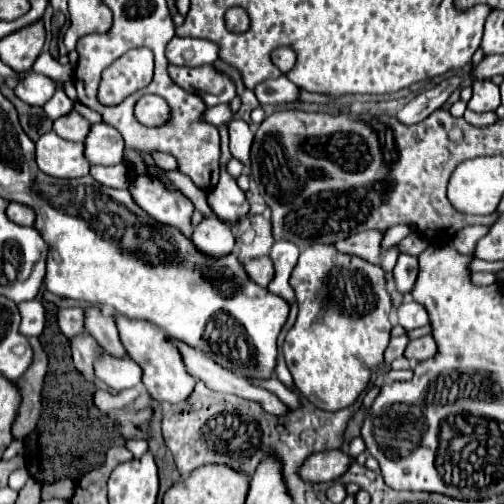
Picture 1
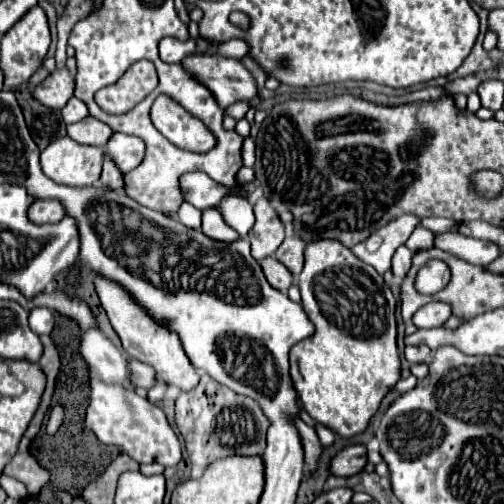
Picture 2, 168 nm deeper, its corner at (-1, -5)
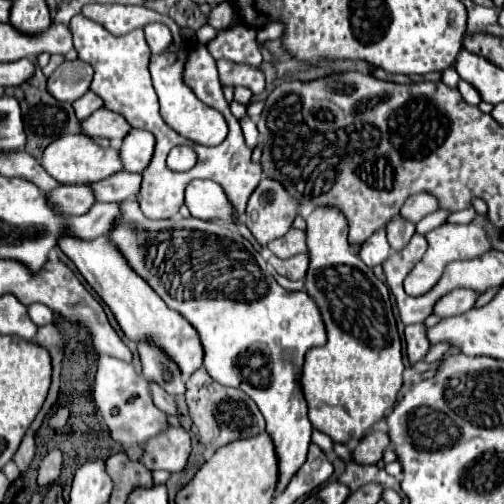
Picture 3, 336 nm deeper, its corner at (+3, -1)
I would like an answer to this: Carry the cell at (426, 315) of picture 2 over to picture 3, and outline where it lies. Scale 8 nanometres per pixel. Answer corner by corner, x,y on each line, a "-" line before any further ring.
456,289
456,291
450,291
444,297
440,297
436,301
432,313
438,317
454,317
454,315
460,315
460,313
466,313
468,309
472,309
474,301
476,301
474,291

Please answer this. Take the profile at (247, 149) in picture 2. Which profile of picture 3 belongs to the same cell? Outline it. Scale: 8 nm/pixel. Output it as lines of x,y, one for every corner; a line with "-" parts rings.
246,115
246,117
240,121
240,125
242,125
242,131
244,131
246,145
248,145
250,149
256,149
256,145
258,145
258,129
256,129
256,123

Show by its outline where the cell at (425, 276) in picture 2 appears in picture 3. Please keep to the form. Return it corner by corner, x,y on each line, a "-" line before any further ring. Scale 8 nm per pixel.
444,223
444,225
436,227
436,229
432,229
430,233
426,233
426,239
428,239
426,255
422,257
422,261
416,263
416,267
404,279
404,289
412,297
428,293
438,283
446,263
450,263
454,259
476,259
476,257
484,255
490,249
490,241
488,241
484,229
480,225
476,225
476,223
468,223
468,225
450,225
450,223

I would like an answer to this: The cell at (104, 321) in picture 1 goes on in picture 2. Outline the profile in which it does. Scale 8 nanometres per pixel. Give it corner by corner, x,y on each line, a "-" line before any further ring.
130,359
130,373
132,373
132,381
138,387
144,387
146,391
156,385
156,375
154,375
154,371
152,371
150,365
144,365
140,361

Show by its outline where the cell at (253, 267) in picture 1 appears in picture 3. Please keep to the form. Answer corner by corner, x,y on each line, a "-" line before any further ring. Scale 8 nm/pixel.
308,253
294,255
294,257
288,257
288,259
280,259
276,255
270,255
268,263
276,269
278,275
288,277
292,281
298,281
298,279
304,281
304,275
306,275
306,269
308,269

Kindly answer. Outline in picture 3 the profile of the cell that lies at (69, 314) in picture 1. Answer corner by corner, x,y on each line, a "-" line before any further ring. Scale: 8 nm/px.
98,353
104,355
98,355
98,361
96,361
96,379
94,379
94,401
98,405
98,409
102,411
102,417
104,417
104,423
108,425
110,433
112,433
112,439
120,441
126,445
126,453
130,459
138,461
140,457
140,449
136,447
138,443
142,443
144,439
152,437
152,435
158,435
162,429
166,429
168,421
166,421
166,415
152,403
150,399
150,393
148,393
148,383
142,375
138,375
134,371
134,367
130,363
124,363
122,359
116,359
116,357
110,357
108,353

